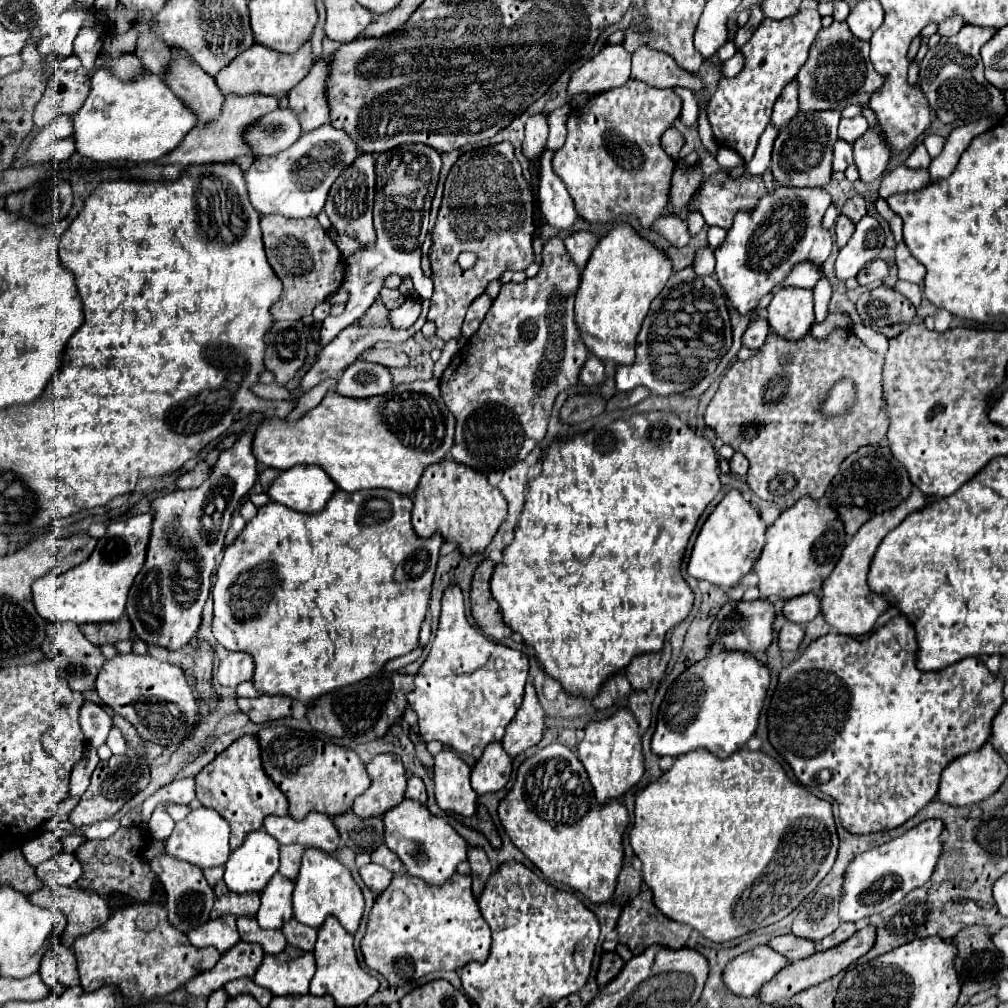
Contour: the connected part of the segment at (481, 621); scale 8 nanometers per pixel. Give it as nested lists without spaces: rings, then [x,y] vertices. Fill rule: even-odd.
[[[484,559],[474,571],[472,589],[470,589],[470,605],[472,605],[472,615],[476,623],[482,627],[482,631],[500,641],[504,637],[510,637],[512,629],[506,627],[500,607],[490,593],[492,571],[494,571],[494,563],[490,559]]]

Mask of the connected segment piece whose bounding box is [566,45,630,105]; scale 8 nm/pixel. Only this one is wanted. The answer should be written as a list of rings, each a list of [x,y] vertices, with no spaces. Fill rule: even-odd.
[[[608,45],[596,57],[576,69],[568,81],[570,105],[576,95],[594,95],[612,87],[620,87],[630,79],[630,53],[622,45]]]

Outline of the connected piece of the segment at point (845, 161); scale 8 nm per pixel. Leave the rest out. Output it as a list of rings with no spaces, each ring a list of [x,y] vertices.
[[[838,139],[836,147],[834,147],[834,171],[846,171],[848,165],[854,163],[854,155],[852,155],[852,145]]]

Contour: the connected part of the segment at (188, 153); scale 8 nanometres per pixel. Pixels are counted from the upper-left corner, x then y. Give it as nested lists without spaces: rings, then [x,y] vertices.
[[[228,93],[228,95],[224,95],[224,107],[214,121],[198,123],[184,137],[184,143],[180,143],[180,147],[176,147],[176,151],[172,151],[172,155],[166,155],[164,159],[160,159],[156,163],[138,165],[132,171],[128,171],[128,177],[140,177],[140,179],[150,179],[150,181],[160,181],[160,179],[174,181],[192,163],[232,161],[236,157],[248,155],[248,147],[244,147],[244,143],[240,143],[240,131],[244,127],[248,127],[248,123],[252,123],[252,119],[258,119],[258,115],[254,115],[254,113],[268,113],[274,107],[278,107],[276,97],[268,97],[262,93],[250,93],[250,95]]]

